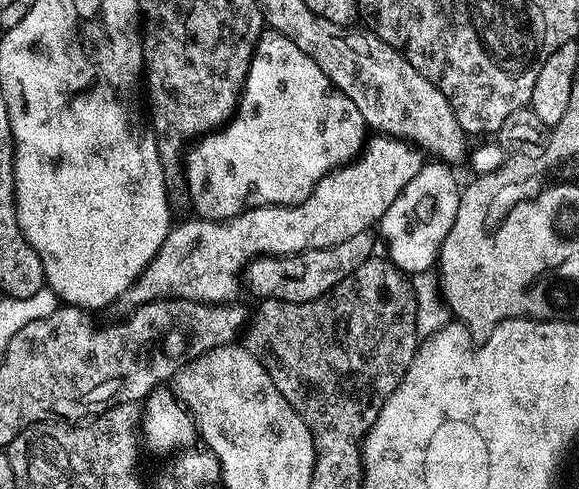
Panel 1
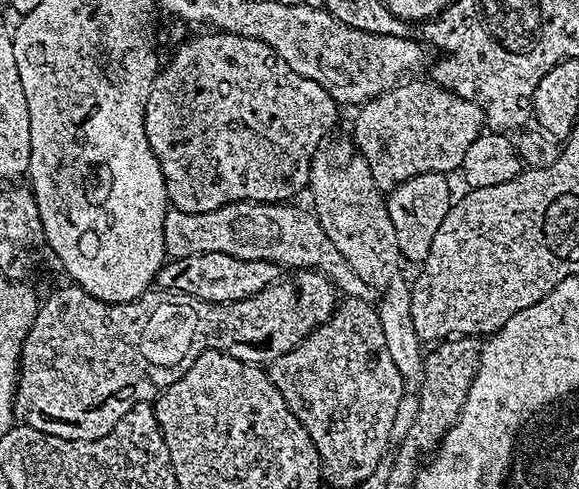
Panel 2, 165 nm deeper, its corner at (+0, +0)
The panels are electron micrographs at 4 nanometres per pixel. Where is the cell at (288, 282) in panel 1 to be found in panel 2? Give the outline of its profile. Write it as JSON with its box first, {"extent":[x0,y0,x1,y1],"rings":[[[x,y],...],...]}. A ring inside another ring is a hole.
{"extent":[155,252,281,304],"rings":[[[204,252],[165,263],[156,275],[155,283],[161,289],[196,296],[208,303],[227,304],[230,300],[245,300],[258,294],[264,288],[277,283],[281,276],[281,269],[268,260],[246,261],[226,253]]]}

